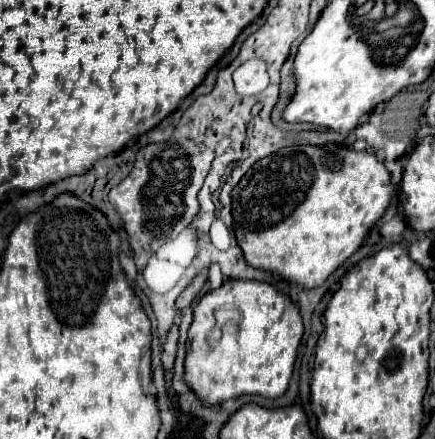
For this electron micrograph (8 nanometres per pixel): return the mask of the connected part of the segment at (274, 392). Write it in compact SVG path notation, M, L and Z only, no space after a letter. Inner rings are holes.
M225 280L221 288L207 292L193 310L193 324L189 328L185 344L187 354L185 354L183 380L195 392L199 402L205 406L219 406L229 398L245 394L277 398L287 390L287 384L291 380L301 336L303 336L303 320L297 304L293 304L287 296L277 292L271 284L257 280ZM217 312L225 312L225 322L221 324L221 340L211 344L207 342L207 334L217 326Z

